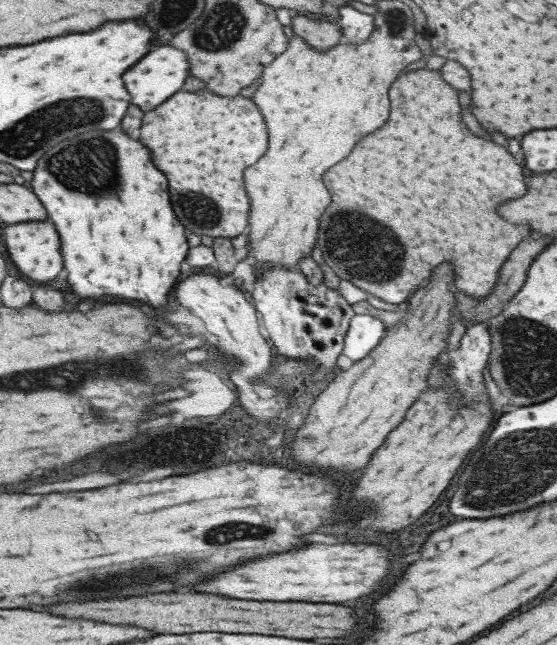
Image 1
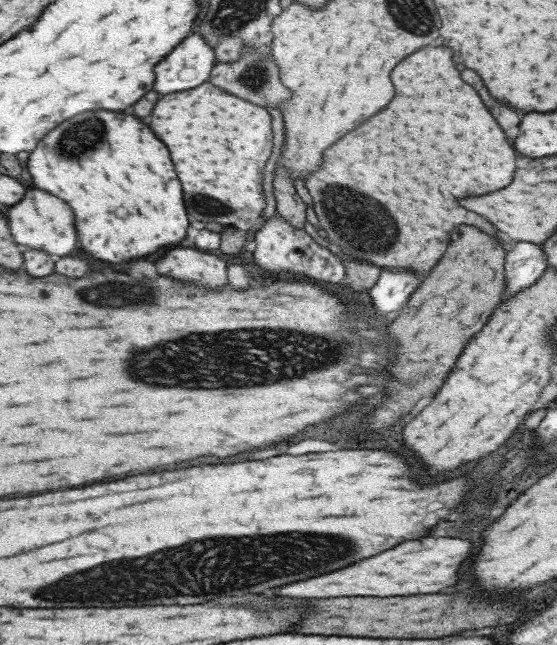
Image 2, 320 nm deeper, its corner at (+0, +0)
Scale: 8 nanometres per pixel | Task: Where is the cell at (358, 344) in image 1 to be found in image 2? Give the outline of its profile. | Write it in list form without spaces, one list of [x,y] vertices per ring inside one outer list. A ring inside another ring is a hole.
[[[383,270],[368,290],[375,316],[397,312],[415,290],[419,278],[409,270]]]

